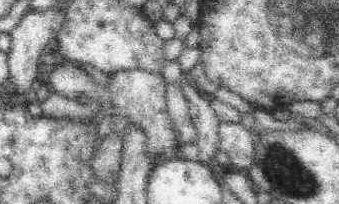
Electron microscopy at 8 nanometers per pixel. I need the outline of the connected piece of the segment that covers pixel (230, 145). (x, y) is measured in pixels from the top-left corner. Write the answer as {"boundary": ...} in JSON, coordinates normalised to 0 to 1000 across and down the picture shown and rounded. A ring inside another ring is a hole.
{"boundary":[[[658,603],[646,613],[646,730],[676,770],[678,799],[705,838],[735,833],[755,809],[755,691],[711,608]]]}

